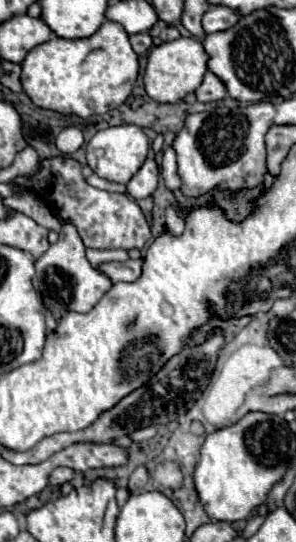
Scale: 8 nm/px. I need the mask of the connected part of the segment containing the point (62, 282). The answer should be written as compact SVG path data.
M64 223L58 243L50 245L50 249L36 259L36 289L42 295L46 309L52 311L56 321L60 321L60 317L66 311L88 313L110 287L112 287L112 281L88 263L84 255L84 245L74 225L70 223Z

